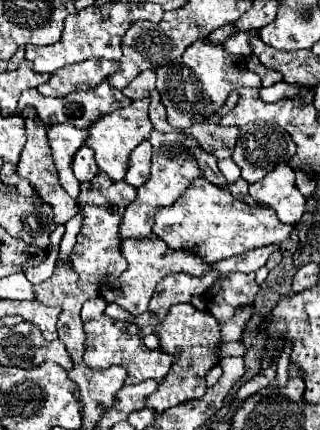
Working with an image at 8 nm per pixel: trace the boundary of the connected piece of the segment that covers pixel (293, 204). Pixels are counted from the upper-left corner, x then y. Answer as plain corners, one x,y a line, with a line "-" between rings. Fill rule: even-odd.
280,163
264,179
250,185
250,197
258,203
270,205
282,223
296,225
304,213
304,195
294,183
294,171

